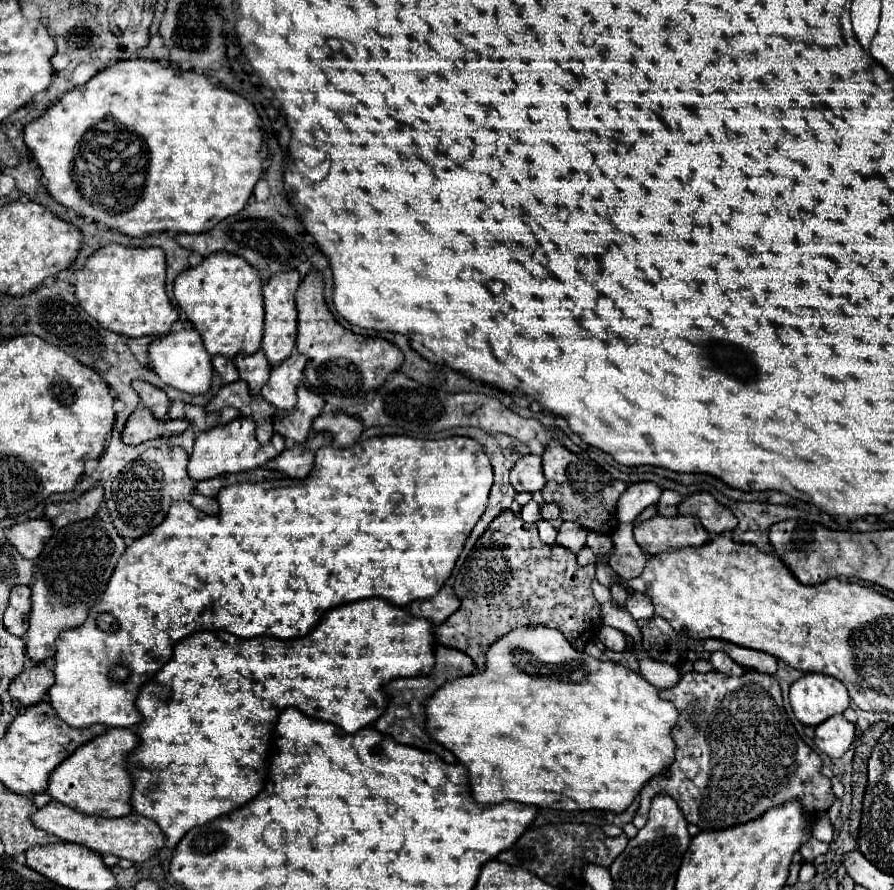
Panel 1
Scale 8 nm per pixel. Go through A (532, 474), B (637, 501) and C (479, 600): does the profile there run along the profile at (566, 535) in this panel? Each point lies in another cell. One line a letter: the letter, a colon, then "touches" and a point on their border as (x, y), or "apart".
A: apart
B: apart
C: touches (565, 548)

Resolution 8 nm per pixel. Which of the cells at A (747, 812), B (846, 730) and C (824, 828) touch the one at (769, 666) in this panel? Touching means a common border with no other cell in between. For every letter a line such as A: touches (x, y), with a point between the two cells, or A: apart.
A: touches (761, 672)
B: apart
C: apart

